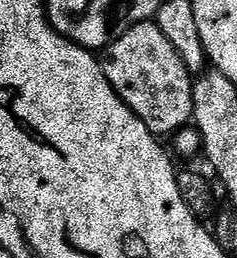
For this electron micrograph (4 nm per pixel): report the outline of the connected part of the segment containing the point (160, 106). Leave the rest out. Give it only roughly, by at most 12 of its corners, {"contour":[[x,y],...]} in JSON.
{"contour":[[155,22],[104,49],[118,98],[165,138],[192,121],[194,77]]}

